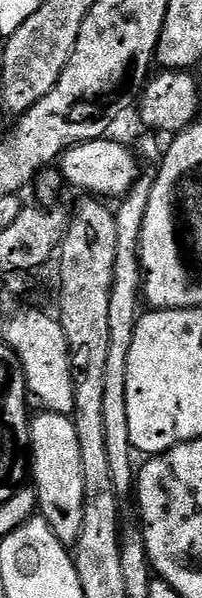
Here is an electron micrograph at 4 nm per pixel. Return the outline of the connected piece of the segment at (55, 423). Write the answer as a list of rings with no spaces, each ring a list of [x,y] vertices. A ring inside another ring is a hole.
[[[51,411],[35,414],[30,421],[30,455],[32,486],[38,494],[41,518],[61,543],[72,545],[80,537],[80,524],[84,521],[84,469],[80,465],[80,437],[76,437],[73,418]]]

